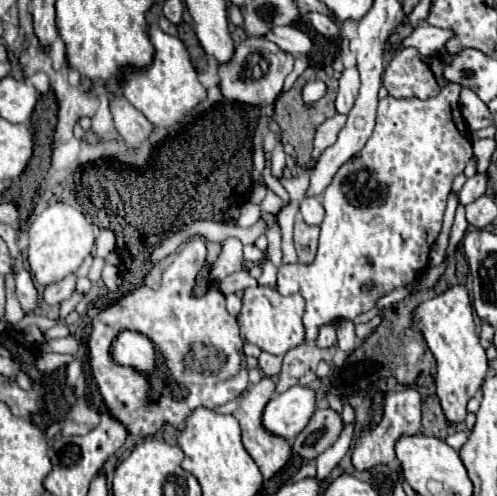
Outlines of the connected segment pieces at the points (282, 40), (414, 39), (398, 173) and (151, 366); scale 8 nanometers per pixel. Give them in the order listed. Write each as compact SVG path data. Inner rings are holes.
M276 27L270 33L266 33L264 39L274 41L282 51L292 53L292 55L310 53L312 45L314 45L312 37L298 27Z
M418 23L412 27L412 33L402 39L402 45L418 49L426 57L426 55L436 55L436 51L442 51L446 39L450 39L450 31L432 27L428 23L422 25Z
M448 83L436 97L432 99L426 99L426 101L420 101L420 99L394 99L394 97L386 97L378 103L378 113L376 113L376 127L374 127L374 133L372 137L368 139L366 147L354 155L350 161L346 161L338 173L334 175L332 183L326 187L324 191L324 209L326 209L326 217L320 225L320 245L318 245L318 255L314 259L312 265L302 265L302 263L296 263L296 265L288 265L284 269L282 265L282 250L281 250L281 232L278 224L274 219L272 213L262 213L260 219L266 223L266 237L268 237L268 255L270 255L270 261L278 267L278 279L276 279L276 291L278 293L300 293L306 301L306 313L304 313L304 327L306 327L306 339L316 339L318 335L318 327L320 325L326 325L326 323L332 323L332 321L338 321L338 319L356 319L356 315L360 313L366 313L374 307L376 299L388 291L392 291L394 287L400 287L400 285L408 285L408 283L414 283L416 279L422 277L426 265L428 265L428 253L432 249L432 243L436 241L440 229L442 229L442 215L444 215L444 209L446 209L446 201L448 201L448 195L452 191L452 181L456 175L460 175L466 167L466 163L472 159L472 143L470 143L470 133L466 129L466 123L462 119L462 113L460 113L460 107L458 107L458 95L460 95L460 85L458 83ZM364 281L372 281L376 283L376 289L378 293L364 293L360 287Z
M122 331L114 341L112 355L120 365L134 367L146 375L152 375L156 369L156 353L152 341L136 331Z

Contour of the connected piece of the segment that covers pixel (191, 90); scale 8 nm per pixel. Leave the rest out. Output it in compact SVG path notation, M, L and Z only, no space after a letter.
M150 27L150 41L156 49L154 61L144 71L132 71L124 77L122 95L144 113L144 117L156 127L170 127L182 121L200 101L206 99L206 89L198 81L198 73L188 57L184 43L178 37L166 35L158 27Z

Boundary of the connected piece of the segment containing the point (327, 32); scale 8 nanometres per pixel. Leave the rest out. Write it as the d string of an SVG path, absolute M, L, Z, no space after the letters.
M308 13L308 19L310 19L312 27L314 27L320 35L324 35L324 37L334 37L334 35L338 35L338 25L336 25L330 17L326 17L326 15L322 15L322 13Z

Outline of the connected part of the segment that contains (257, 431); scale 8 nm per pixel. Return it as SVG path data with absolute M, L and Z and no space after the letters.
M262 377L260 383L248 385L248 389L240 397L236 397L236 399L220 405L220 407L216 407L216 413L232 415L232 417L238 419L238 423L242 427L242 443L244 443L246 451L252 455L252 459L258 463L264 479L272 479L288 463L288 459L292 455L292 445L284 437L278 437L278 435L270 433L262 425L262 413L264 413L264 409L266 409L268 401L272 399L274 393L276 393L276 383L270 377Z

